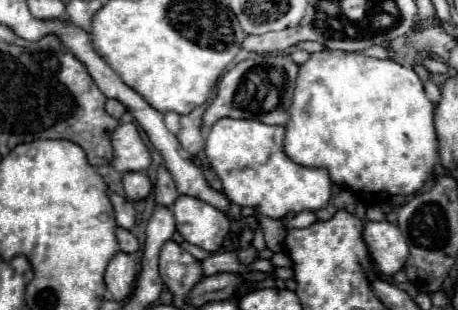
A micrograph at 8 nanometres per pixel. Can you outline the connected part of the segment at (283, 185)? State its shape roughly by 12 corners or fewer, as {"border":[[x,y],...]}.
{"border":[[220,118],[206,158],[230,202],[268,218],[328,206],[326,168],[284,126]]}

